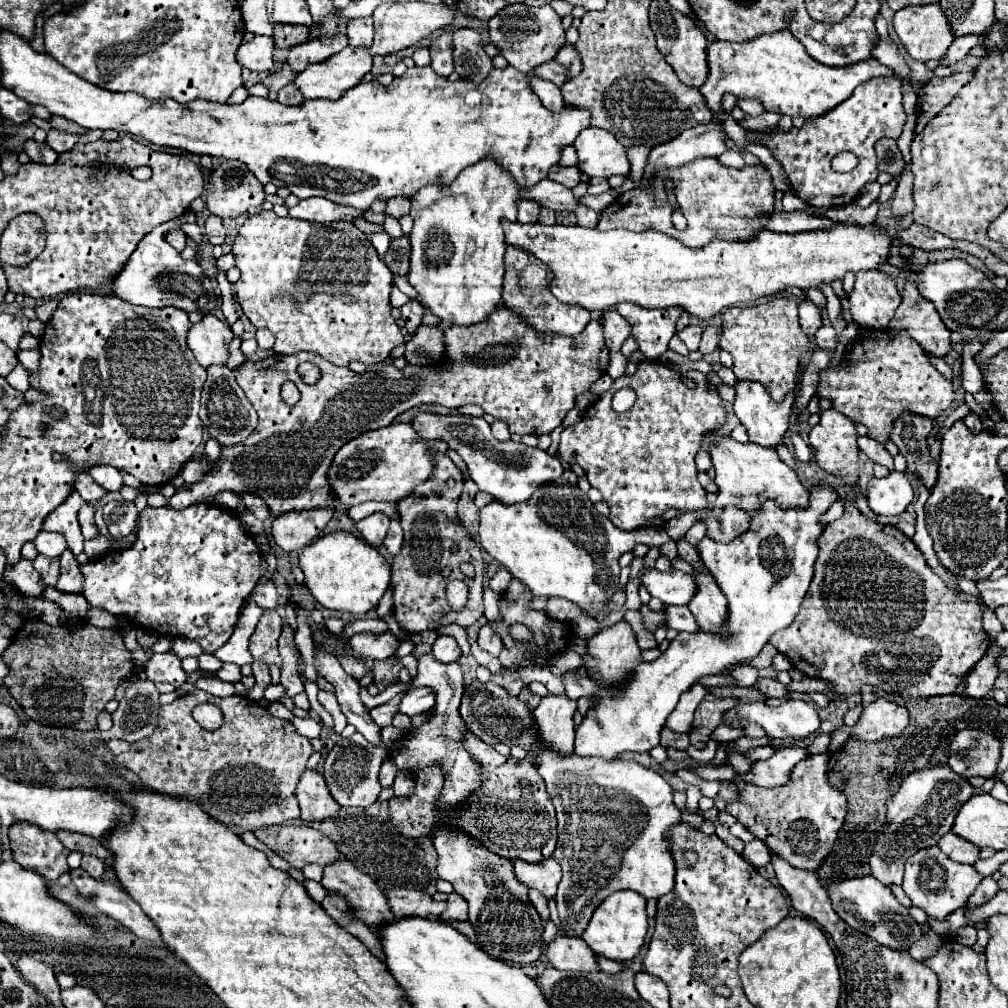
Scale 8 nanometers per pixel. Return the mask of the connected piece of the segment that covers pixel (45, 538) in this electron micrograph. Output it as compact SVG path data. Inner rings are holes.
M41 530L41 534L37 534L37 538L35 538L35 548L39 550L39 554L43 554L47 558L55 558L65 552L67 542L65 542L65 538L61 538L61 534L49 534L49 532Z

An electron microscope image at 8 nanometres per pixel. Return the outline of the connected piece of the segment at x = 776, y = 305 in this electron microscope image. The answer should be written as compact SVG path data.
M775 296L759 306L729 308L723 312L723 336L721 348L733 356L733 372L739 380L755 380L765 386L776 402L782 402L786 394L797 386L797 374L801 360L813 354L809 336L801 330L797 318L797 300Z

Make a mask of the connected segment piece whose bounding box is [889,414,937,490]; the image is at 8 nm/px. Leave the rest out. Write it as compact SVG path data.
M901 414L893 422L889 440L907 458L907 468L917 472L923 484L931 490L937 480L937 462L929 460L927 437L934 427L934 420L919 414Z

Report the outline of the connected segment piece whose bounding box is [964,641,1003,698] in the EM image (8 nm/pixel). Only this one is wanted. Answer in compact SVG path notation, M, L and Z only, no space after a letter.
M995 641L991 644L984 657L977 662L974 670L966 676L965 695L973 698L985 698L987 693L993 689L999 674L995 666L995 655L1003 651Z

